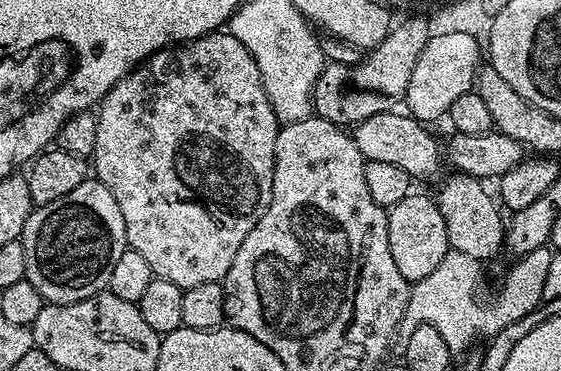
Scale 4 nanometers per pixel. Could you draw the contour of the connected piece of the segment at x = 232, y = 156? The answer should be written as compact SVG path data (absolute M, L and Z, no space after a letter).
M229 31L206 33L194 41L183 41L180 45L171 45L169 49L160 49L116 82L112 91L108 91L106 98L97 106L96 116L98 122L92 173L104 183L104 187L108 187L108 191L112 191L112 196L120 206L120 215L124 215L127 246L135 249L148 262L155 277L168 279L168 283L176 283L176 287L182 290L197 287L199 283L223 281L228 275L228 267L232 267L232 259L236 259L236 251L240 251L240 243L244 243L248 231L256 227L272 199L276 135L280 128L276 112L265 94L261 70L248 49Z

